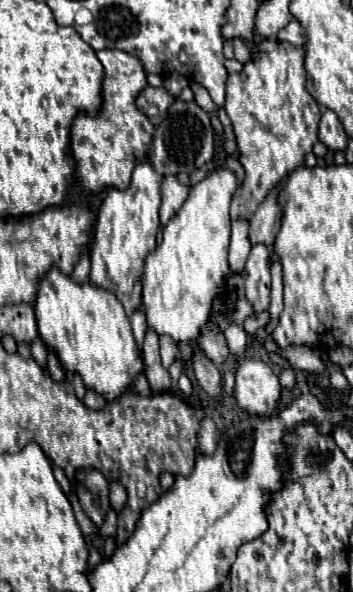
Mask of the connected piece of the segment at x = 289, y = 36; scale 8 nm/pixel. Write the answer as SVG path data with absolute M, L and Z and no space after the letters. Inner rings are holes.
M295 18L277 33L276 38L278 41L285 41L298 47L301 46L301 44L303 44L304 47L307 43L305 29L299 24L299 22L297 22L297 20L295 20Z

